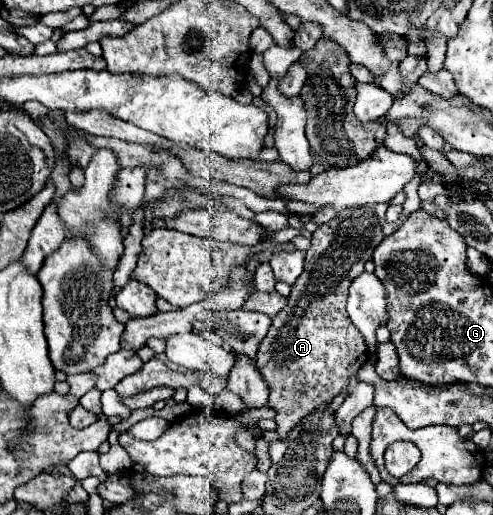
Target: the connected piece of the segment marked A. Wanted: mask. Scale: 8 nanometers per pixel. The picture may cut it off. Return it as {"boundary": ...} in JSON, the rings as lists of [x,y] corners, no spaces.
{"boundary":[[[374,206],[340,210],[330,222],[322,224],[312,234],[312,246],[306,254],[306,268],[302,274],[306,276],[306,282],[296,282],[292,286],[286,308],[272,318],[272,326],[256,354],[256,368],[266,380],[270,390],[268,406],[276,412],[274,420],[276,420],[278,440],[286,440],[290,436],[290,430],[306,414],[310,414],[312,408],[328,404],[348,384],[350,376],[354,376],[360,370],[360,366],[368,360],[368,348],[364,344],[364,336],[358,332],[358,328],[352,324],[352,320],[346,314],[346,298],[350,282],[360,272],[364,272],[364,264],[372,258],[372,252],[382,238],[384,234],[374,214]]]}

